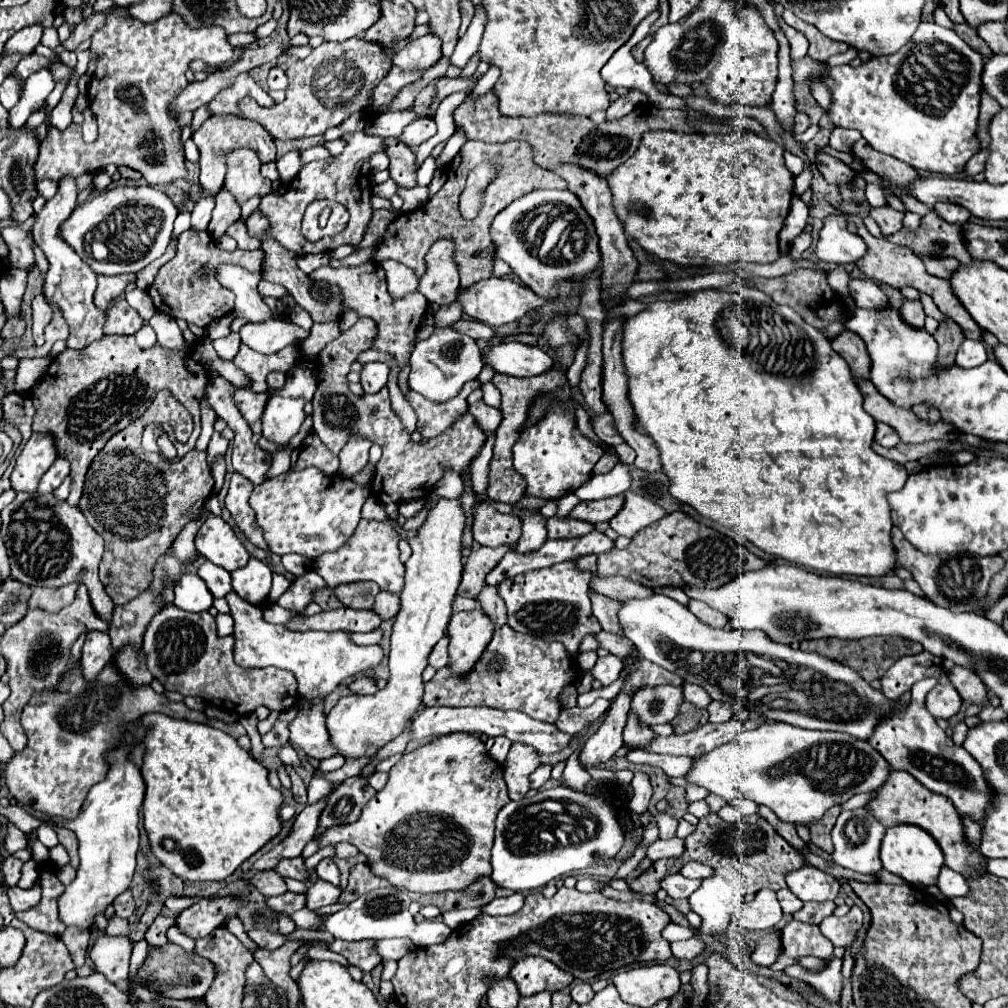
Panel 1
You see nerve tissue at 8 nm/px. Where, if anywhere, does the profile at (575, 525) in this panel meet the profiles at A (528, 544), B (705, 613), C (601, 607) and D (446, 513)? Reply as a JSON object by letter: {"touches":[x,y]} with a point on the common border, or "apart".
{"A":{"touches":[546,528]},"B":"apart","C":"apart","D":"apart"}

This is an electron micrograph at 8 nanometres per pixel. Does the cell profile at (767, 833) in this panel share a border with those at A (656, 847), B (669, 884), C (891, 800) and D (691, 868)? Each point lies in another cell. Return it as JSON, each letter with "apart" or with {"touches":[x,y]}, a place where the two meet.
{"A":{"touches":[673,857]},"B":{"touches":[665,877]},"C":"apart","D":{"touches":[697,861]}}

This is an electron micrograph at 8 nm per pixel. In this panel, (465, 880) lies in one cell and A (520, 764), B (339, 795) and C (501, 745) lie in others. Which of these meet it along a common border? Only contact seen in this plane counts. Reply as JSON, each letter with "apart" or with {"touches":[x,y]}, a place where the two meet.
{"A":{"touches":[505,783]},"B":{"touches":[349,823]},"C":{"touches":[493,758]}}

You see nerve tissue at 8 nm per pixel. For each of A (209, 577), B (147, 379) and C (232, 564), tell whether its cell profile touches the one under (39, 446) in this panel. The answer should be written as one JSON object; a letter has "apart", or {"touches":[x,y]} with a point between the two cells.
{"A":"apart","B":{"touches":[52,441]},"C":"apart"}

